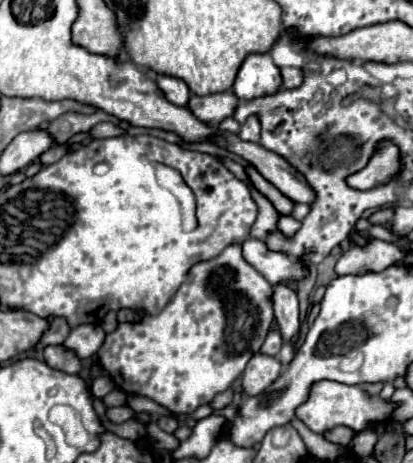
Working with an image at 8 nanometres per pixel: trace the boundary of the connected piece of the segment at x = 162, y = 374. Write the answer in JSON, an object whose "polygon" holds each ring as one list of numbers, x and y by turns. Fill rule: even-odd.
{"polygon":[[231,244,219,256,195,264,195,276,179,286,173,300,157,316,145,316,137,324,119,324,115,332,107,334,97,352,99,364,123,392,147,396,173,414,193,414,201,404,209,404,215,394,225,392,241,376,251,356,259,352,273,322,271,298,273,286,243,258,241,244],[219,292,241,292,243,296,223,302]]}

